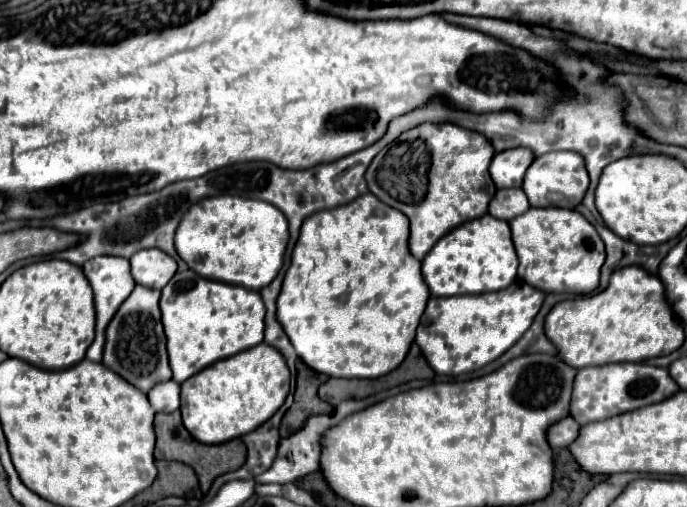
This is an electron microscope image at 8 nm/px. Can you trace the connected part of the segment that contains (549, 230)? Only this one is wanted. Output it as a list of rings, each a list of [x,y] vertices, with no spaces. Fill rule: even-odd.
[[[532,207],[526,213],[522,213],[520,217],[514,217],[510,221],[510,229],[512,229],[512,239],[516,245],[518,259],[520,259],[518,277],[524,283],[528,283],[544,293],[576,293],[576,295],[588,295],[598,287],[600,267],[604,265],[604,259],[606,259],[604,243],[602,243],[600,235],[596,233],[596,229],[578,211],[558,209],[558,207],[546,207],[546,209]]]

